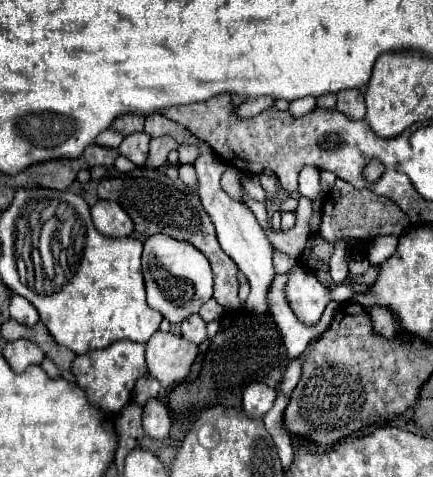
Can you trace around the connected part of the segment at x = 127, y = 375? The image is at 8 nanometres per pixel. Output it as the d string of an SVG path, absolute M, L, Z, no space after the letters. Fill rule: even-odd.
M117 340L105 350L93 350L89 354L77 356L71 368L77 384L85 390L87 400L95 404L101 412L107 416L115 416L131 402L135 382L147 374L145 364L145 344L129 342L129 340Z

